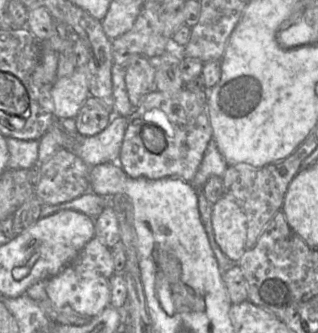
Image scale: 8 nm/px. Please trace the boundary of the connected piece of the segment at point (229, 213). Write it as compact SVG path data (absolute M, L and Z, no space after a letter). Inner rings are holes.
M225 194L213 205L212 226L223 253L238 261L246 251L247 217L232 196Z

